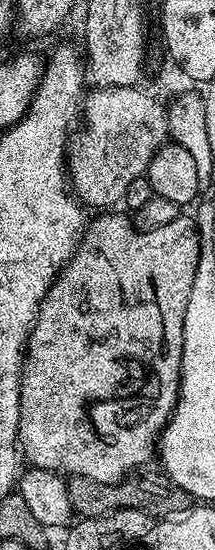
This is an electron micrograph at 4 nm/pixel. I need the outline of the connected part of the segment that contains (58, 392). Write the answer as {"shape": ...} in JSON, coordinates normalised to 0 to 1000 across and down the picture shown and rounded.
{"shape":[[[479,385],[465,396],[428,395],[405,407],[405,418],[386,425],[386,435],[367,438],[367,447],[349,455],[349,464],[312,475],[307,484],[274,493],[256,505],[256,515],[219,525],[214,538],[200,540],[195,553],[181,555],[181,571],[163,576],[163,587],[144,593],[144,607],[126,613],[126,635],[107,645],[107,682],[98,684],[98,764],[88,765],[88,815],[102,831],[144,847],[242,855],[251,862],[298,865],[395,865],[414,873],[456,876],[567,876],[642,847],[679,844],[698,833],[716,835],[730,825],[730,805],[740,791],[777,776],[777,765],[795,762],[795,751],[814,747],[814,736],[833,725],[833,689],[842,687],[842,647],[851,645],[851,598],[860,596],[860,560],[879,553],[879,531],[898,525],[898,502],[916,502],[916,473],[926,471],[926,425],[907,418],[907,400],[888,393],[842,393],[823,400],[786,400],[786,407],[749,407],[749,415],[637,415],[623,402],[586,396],[595,391],[535,389],[553,385]]]}

